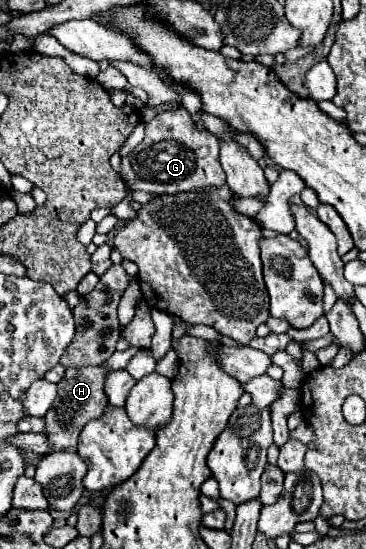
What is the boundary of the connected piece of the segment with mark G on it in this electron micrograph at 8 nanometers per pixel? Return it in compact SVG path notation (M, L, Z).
M172 109L156 115L146 123L144 141L132 149L120 163L120 177L132 191L144 191L152 195L180 193L192 189L204 189L210 185L224 185L226 175L218 161L218 139L208 129L196 129L196 121L184 109Z

